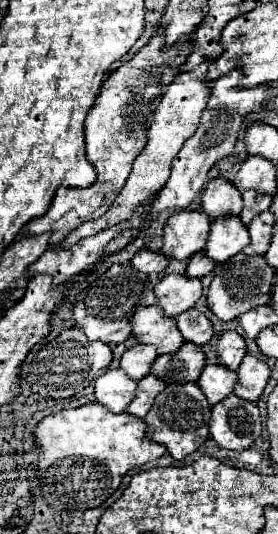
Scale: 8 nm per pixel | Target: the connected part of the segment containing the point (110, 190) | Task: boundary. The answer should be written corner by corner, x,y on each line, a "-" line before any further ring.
156,33
130,61
126,61
122,67
112,71
110,77
104,81
102,91
96,97
96,103
88,111
86,153
88,153
88,159
92,161
92,165
96,167
96,173
98,173
96,183
86,189
58,187
48,211
42,217
32,219
24,227
26,235
40,235
40,233
48,231
48,233
52,233
52,239
48,245
50,247
60,245
68,237
68,233
74,231
80,223
98,219
114,203
114,199
118,197
120,189
124,187
124,183
130,175
136,155
144,147
144,125
140,125
140,129
136,129
136,133
128,133
124,129
124,109
128,109
128,101
132,101
132,93
128,93
128,89
132,89
132,85
140,85
140,89
144,89
148,85
148,77
144,77
142,71
160,67
160,45
164,45
164,35

